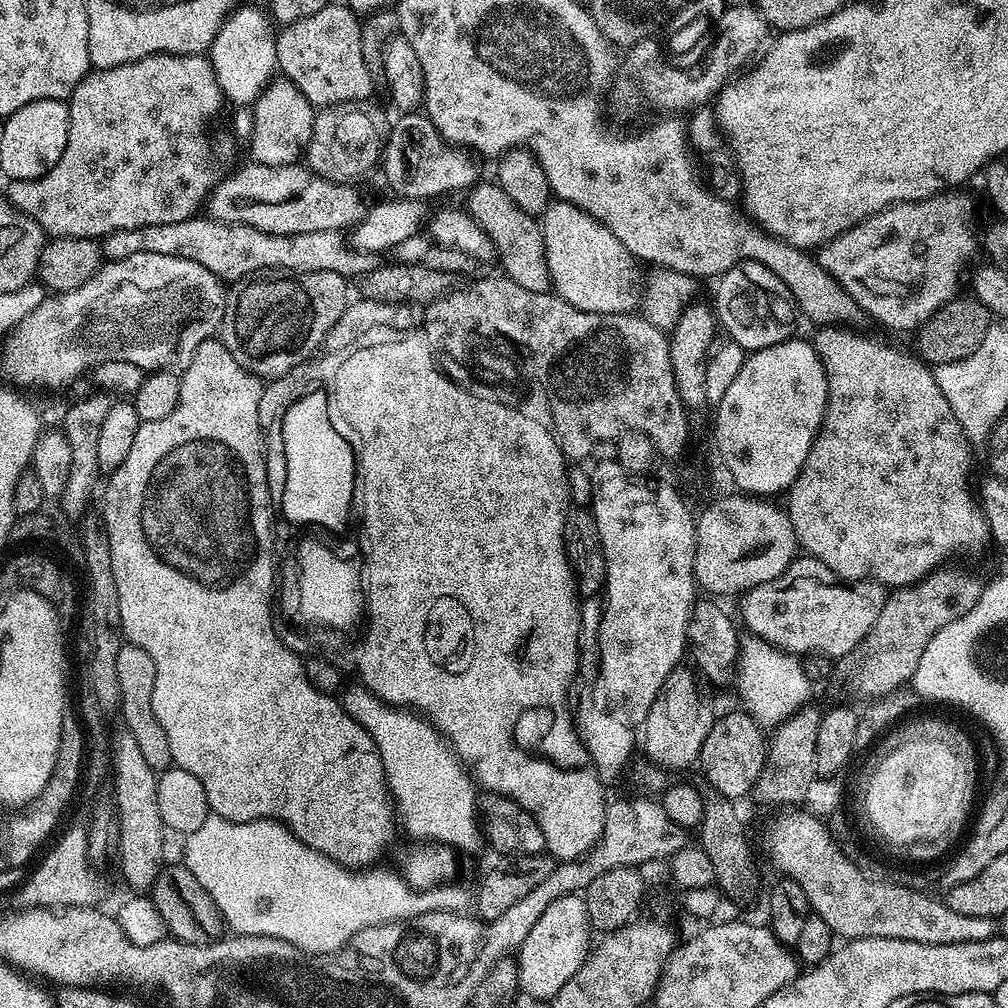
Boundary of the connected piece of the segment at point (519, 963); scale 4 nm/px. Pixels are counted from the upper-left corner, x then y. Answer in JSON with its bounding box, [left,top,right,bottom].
[516,895,594,1002]

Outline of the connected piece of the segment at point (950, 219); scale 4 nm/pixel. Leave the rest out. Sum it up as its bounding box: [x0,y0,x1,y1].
[815,194,972,332]

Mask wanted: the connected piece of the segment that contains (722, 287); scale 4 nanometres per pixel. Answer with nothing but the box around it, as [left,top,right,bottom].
[714,260,798,350]

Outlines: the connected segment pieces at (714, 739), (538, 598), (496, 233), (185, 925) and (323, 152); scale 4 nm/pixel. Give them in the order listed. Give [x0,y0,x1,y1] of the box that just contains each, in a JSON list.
[[698,711,766,801],[329,336,606,862],[466,182,552,291],[150,863,225,944],[306,100,390,184]]

